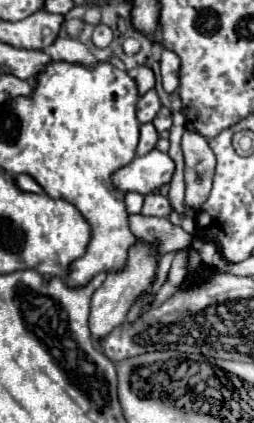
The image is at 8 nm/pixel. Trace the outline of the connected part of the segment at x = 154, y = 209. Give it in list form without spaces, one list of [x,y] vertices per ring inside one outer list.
[[[150,193],[144,197],[142,215],[154,215],[154,217],[168,217],[170,213],[170,201],[166,195]]]

